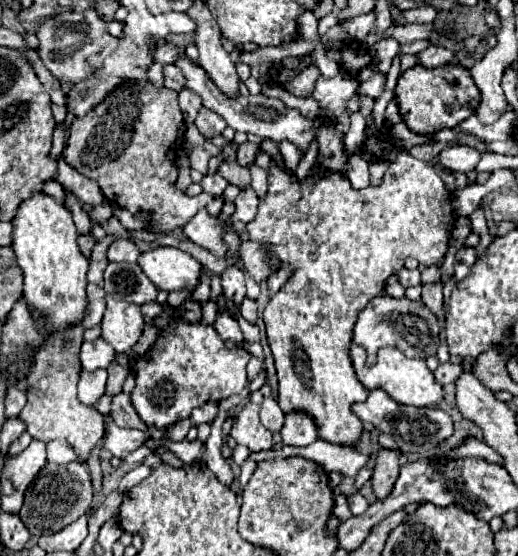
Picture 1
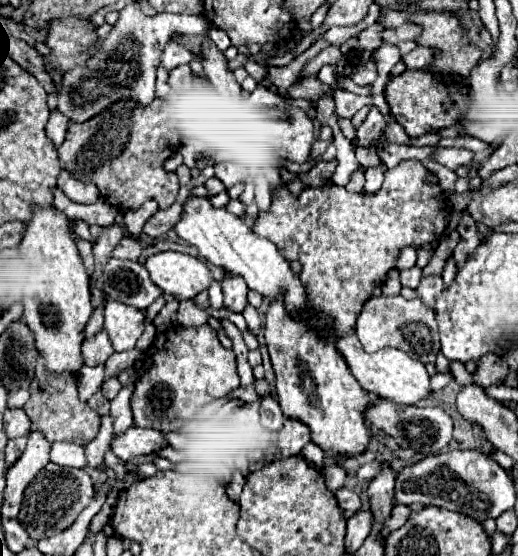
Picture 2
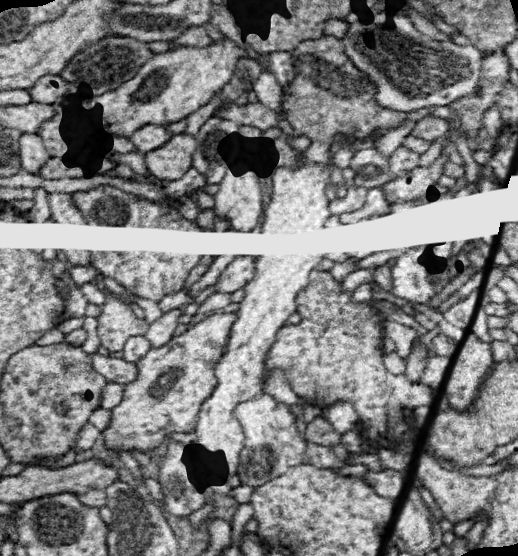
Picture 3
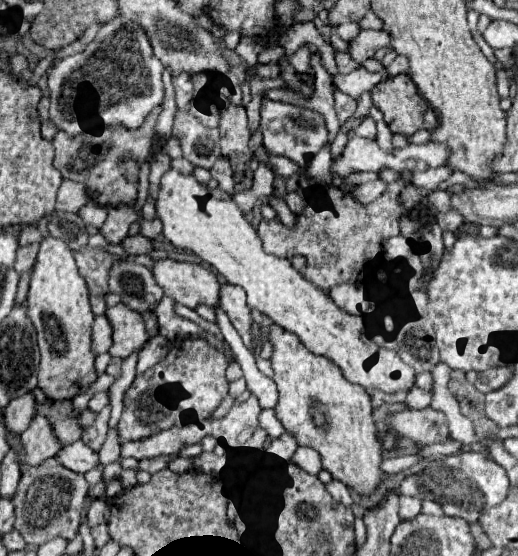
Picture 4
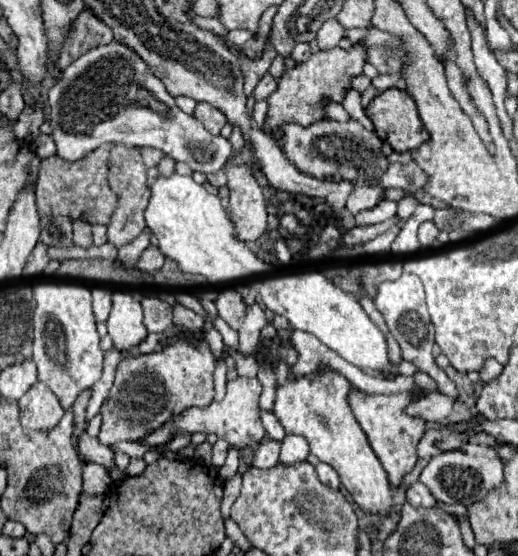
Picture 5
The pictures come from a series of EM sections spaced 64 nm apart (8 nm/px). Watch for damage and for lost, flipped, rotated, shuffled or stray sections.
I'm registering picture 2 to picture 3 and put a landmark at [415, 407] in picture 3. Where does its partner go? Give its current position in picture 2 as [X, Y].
[415, 183]

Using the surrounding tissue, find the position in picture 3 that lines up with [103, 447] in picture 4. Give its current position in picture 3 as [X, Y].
[50, 177]

